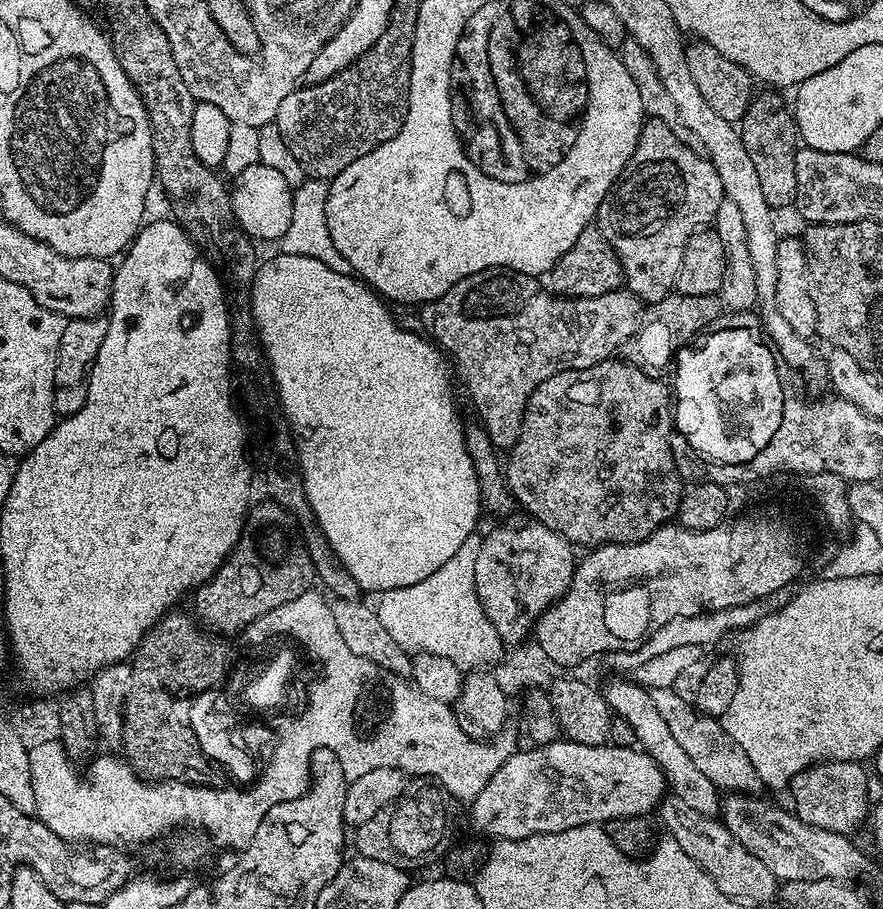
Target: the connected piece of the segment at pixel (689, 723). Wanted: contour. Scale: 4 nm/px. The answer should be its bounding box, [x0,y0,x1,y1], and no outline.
[650,687,763,795]

